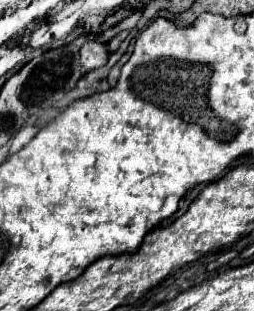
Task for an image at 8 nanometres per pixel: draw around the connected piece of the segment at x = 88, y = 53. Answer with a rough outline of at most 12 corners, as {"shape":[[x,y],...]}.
{"shape":[[97,40],[81,46],[85,72],[107,64],[107,46]]}

